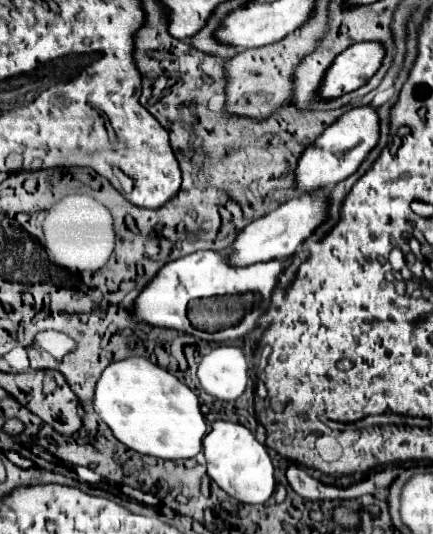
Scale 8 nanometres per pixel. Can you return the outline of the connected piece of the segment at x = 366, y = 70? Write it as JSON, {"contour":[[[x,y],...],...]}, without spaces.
{"contour":[[[358,42],[346,48],[328,68],[320,94],[324,98],[336,98],[364,86],[378,72],[384,56],[384,44]]]}

